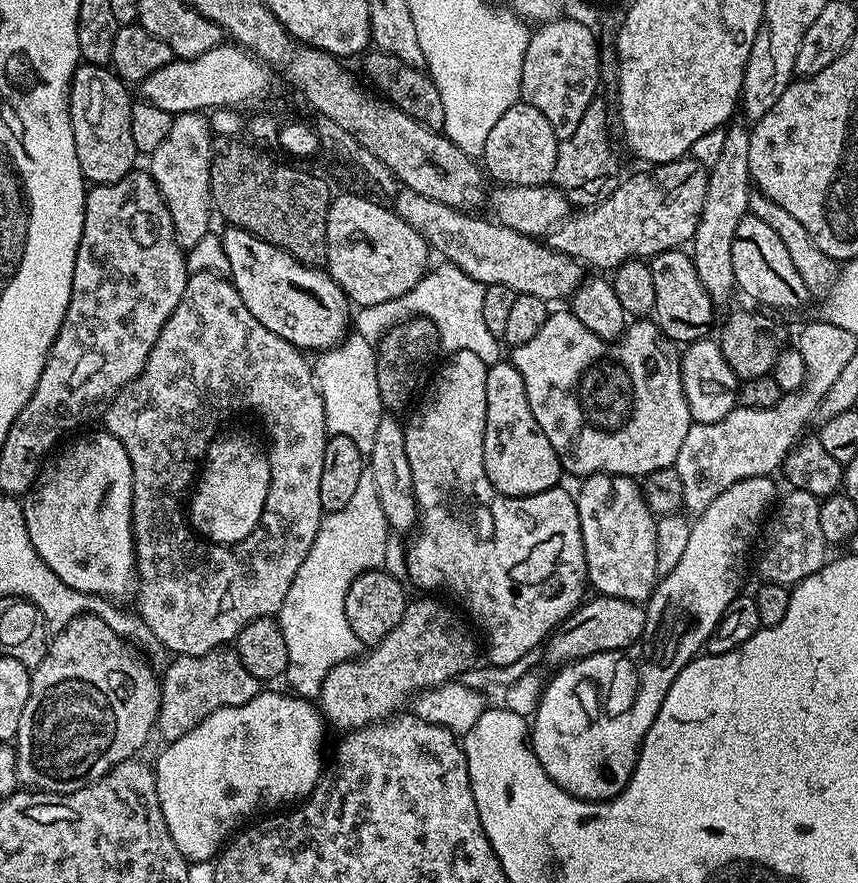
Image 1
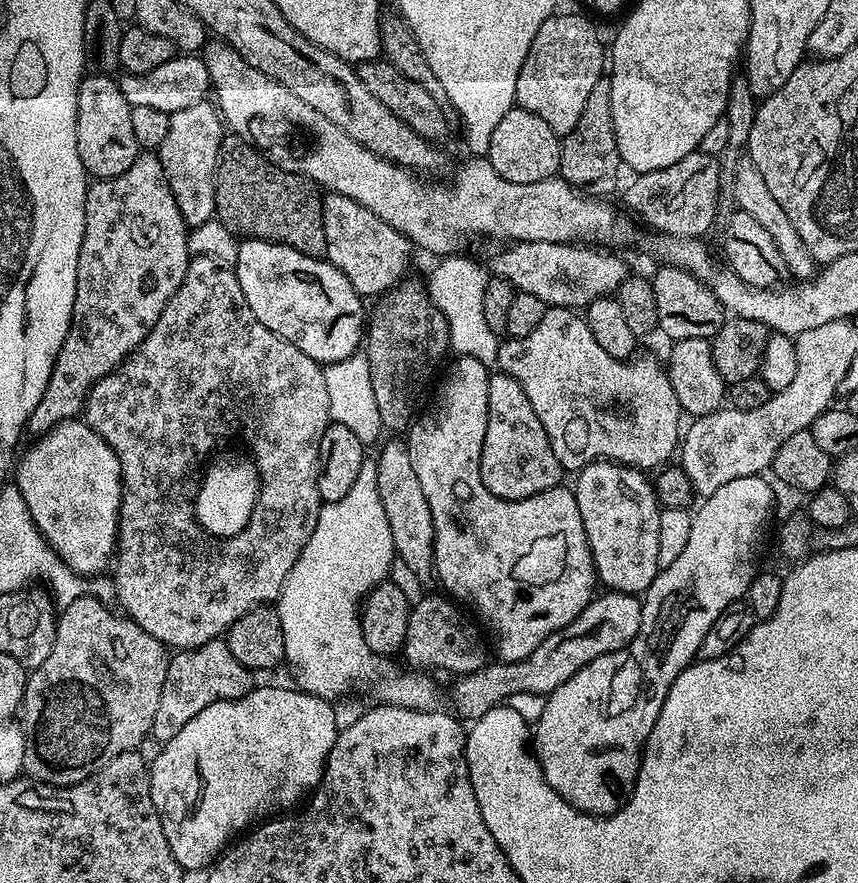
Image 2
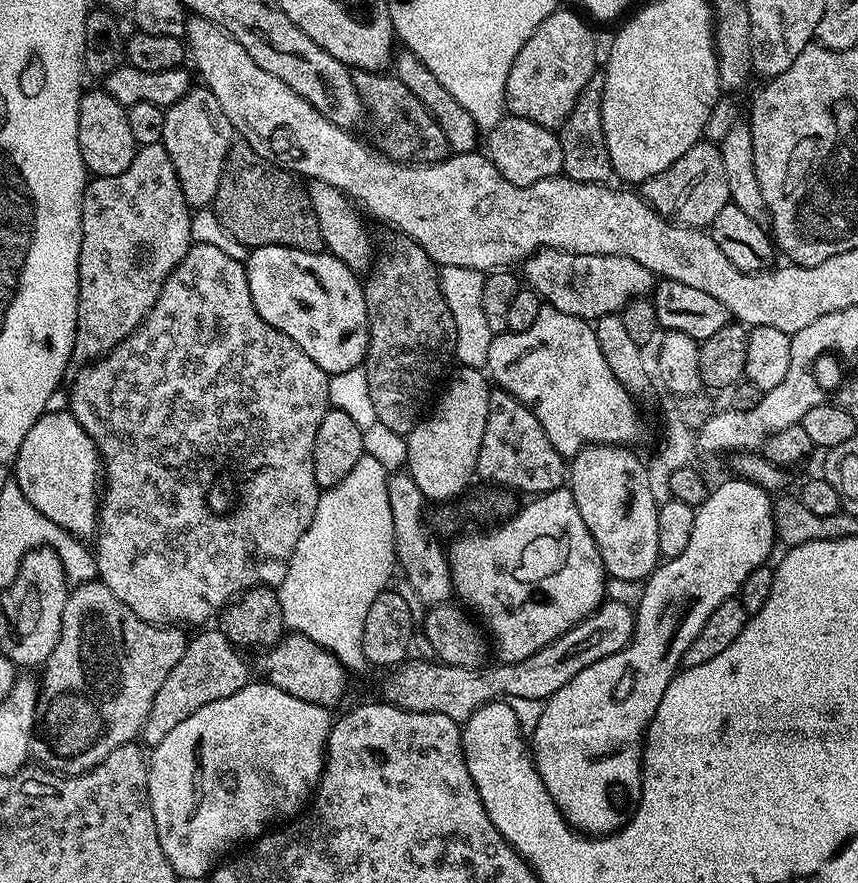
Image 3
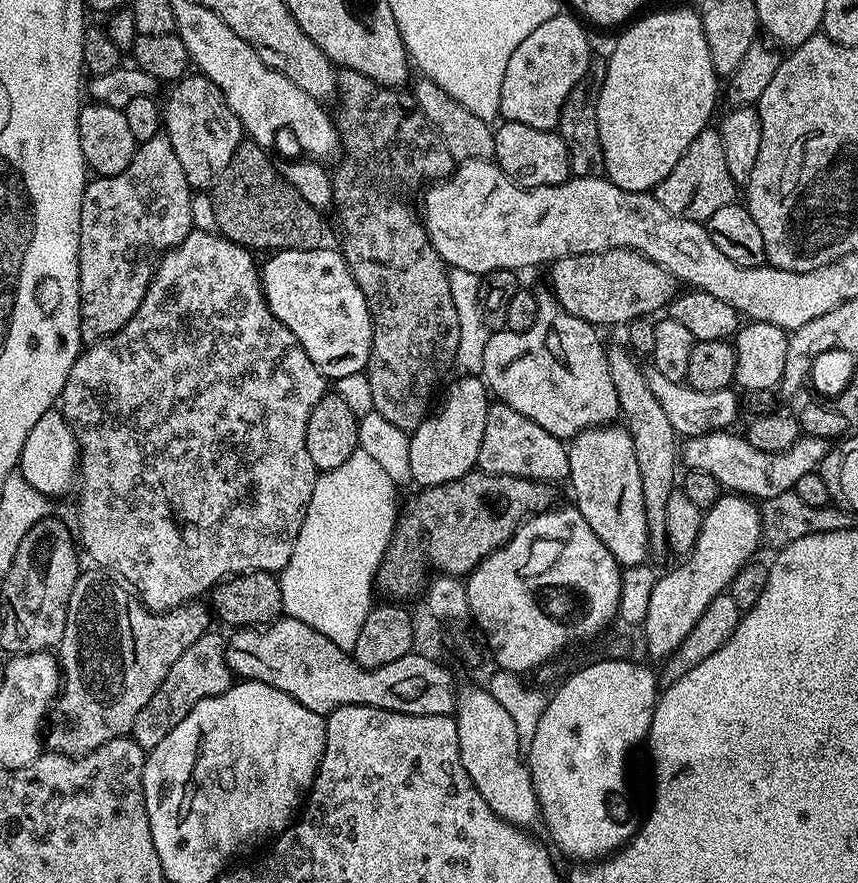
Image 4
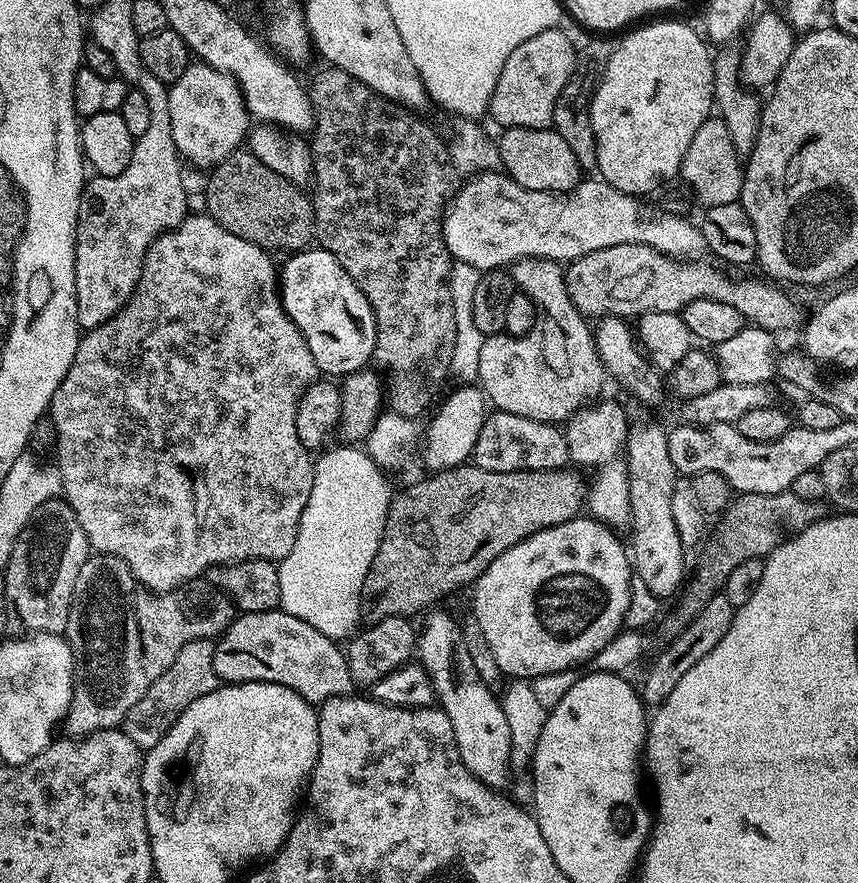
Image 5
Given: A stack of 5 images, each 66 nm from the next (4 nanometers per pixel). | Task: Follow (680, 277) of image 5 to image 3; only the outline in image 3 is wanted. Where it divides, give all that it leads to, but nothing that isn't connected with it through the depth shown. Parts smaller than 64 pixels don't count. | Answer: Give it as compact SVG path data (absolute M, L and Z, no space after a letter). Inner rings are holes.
M541 248L539 252L535 252L523 261L523 268L522 276L527 287L538 293L547 307L562 310L562 314L570 314L574 318L589 322L596 321L600 316L614 316L623 312L629 300L647 297L654 288L652 272L646 270L646 266L634 262L634 258L625 256L574 254L573 252L559 252L557 248Z

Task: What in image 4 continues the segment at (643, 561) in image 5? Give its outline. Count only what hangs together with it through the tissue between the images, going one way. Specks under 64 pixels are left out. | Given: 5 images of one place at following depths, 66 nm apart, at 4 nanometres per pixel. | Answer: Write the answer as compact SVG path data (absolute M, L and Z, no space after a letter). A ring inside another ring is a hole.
M623 343L621 344L607 349L608 369L612 375L614 390L618 394L620 411L623 419L628 419L626 427L634 442L634 458L638 460L638 470L642 476L641 488L648 523L648 538L653 549L663 549L666 544L664 539L666 498L670 498L675 485L672 483L675 480L677 483L678 480L678 472L676 476L678 437L674 426L670 426L670 418L666 418L666 410L662 410L654 394L650 394L641 365L636 365L637 357Z

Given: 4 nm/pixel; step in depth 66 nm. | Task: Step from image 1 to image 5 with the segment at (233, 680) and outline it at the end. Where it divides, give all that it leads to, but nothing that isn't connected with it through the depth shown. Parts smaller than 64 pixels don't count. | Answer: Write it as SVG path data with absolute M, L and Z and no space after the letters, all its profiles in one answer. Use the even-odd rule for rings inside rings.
M211 639L186 642L186 646L178 650L178 658L170 662L170 670L166 670L166 674L162 674L162 678L158 678L154 686L150 686L150 690L146 690L146 694L142 694L134 706L130 706L130 714L124 716L122 730L141 750L154 747L188 709L190 702L221 687L222 681L218 674L214 674L215 649L216 645Z

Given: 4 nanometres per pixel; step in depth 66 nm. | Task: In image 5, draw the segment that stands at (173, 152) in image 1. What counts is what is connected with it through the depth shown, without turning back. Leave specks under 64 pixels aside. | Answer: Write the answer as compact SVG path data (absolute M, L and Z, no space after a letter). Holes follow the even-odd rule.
M203 62L189 63L182 78L178 78L170 85L168 97L170 98L170 127L174 129L174 146L187 163L189 160L200 168L211 170L245 143L250 131L250 117L248 108L244 104L244 95L240 93L240 86L230 74L220 72L214 66Z

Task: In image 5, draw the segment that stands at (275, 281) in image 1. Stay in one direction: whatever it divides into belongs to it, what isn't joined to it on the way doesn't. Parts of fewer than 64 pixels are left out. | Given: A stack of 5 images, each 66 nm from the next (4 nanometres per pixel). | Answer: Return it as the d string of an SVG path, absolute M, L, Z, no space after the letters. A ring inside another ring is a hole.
M309 246L285 260L278 272L280 301L284 313L306 338L317 369L328 378L367 369L376 351L376 319L370 302L342 270L338 258L322 247Z

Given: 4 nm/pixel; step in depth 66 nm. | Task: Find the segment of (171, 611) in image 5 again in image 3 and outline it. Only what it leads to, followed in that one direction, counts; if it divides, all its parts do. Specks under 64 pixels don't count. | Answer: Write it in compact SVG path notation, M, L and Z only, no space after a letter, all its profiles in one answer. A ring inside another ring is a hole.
M86 580L77 583L68 593L66 610L62 610L62 630L58 638L58 646L54 646L48 663L43 669L44 677L39 677L38 680L40 697L36 703L36 724L32 727L31 759L39 767L47 768L50 772L58 772L62 776L82 776L94 766L101 764L114 750L118 750L118 746L133 743L143 733L144 723L152 709L154 697L158 695L158 690L162 690L162 682L166 682L166 674L170 674L170 670L178 666L178 658L182 658L186 643L184 632L185 629L180 626L161 626L138 618L138 614L134 614L134 610L130 610L130 606L123 604L110 590L110 586L102 582Z

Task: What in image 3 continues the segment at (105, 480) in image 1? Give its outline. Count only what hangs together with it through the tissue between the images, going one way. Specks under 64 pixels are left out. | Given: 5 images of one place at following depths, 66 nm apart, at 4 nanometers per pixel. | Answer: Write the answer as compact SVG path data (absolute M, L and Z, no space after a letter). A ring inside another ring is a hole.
M46 410L30 426L14 465L16 485L26 494L30 506L38 510L50 522L54 522L69 537L96 535L96 521L102 495L102 465L95 442L82 430L71 411Z

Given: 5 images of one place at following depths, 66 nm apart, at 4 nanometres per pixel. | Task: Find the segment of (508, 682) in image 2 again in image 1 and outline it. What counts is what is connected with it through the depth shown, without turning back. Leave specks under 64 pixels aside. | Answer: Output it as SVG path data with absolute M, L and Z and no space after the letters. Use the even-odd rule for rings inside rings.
M597 595L594 599L592 597L587 599L550 635L542 650L545 662L552 667L552 670L558 670L575 660L581 660L596 653L623 651L637 643L647 631L647 611L641 608L643 607L637 601L609 596Z

